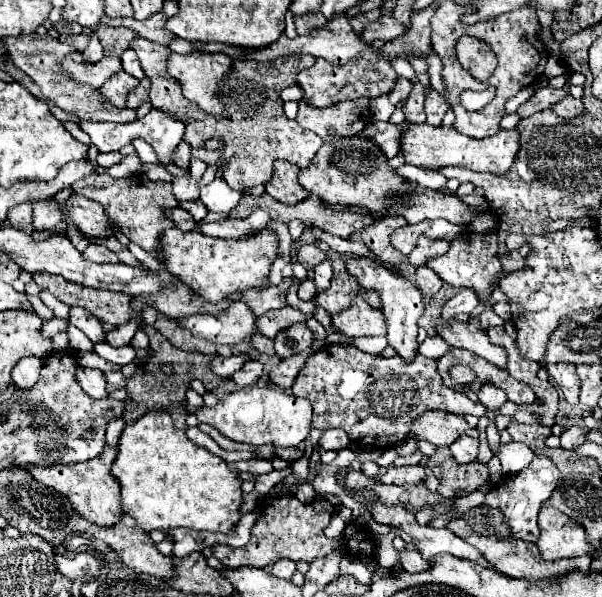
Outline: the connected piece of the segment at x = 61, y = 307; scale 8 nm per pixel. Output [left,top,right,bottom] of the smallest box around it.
[39,291,69,318]

